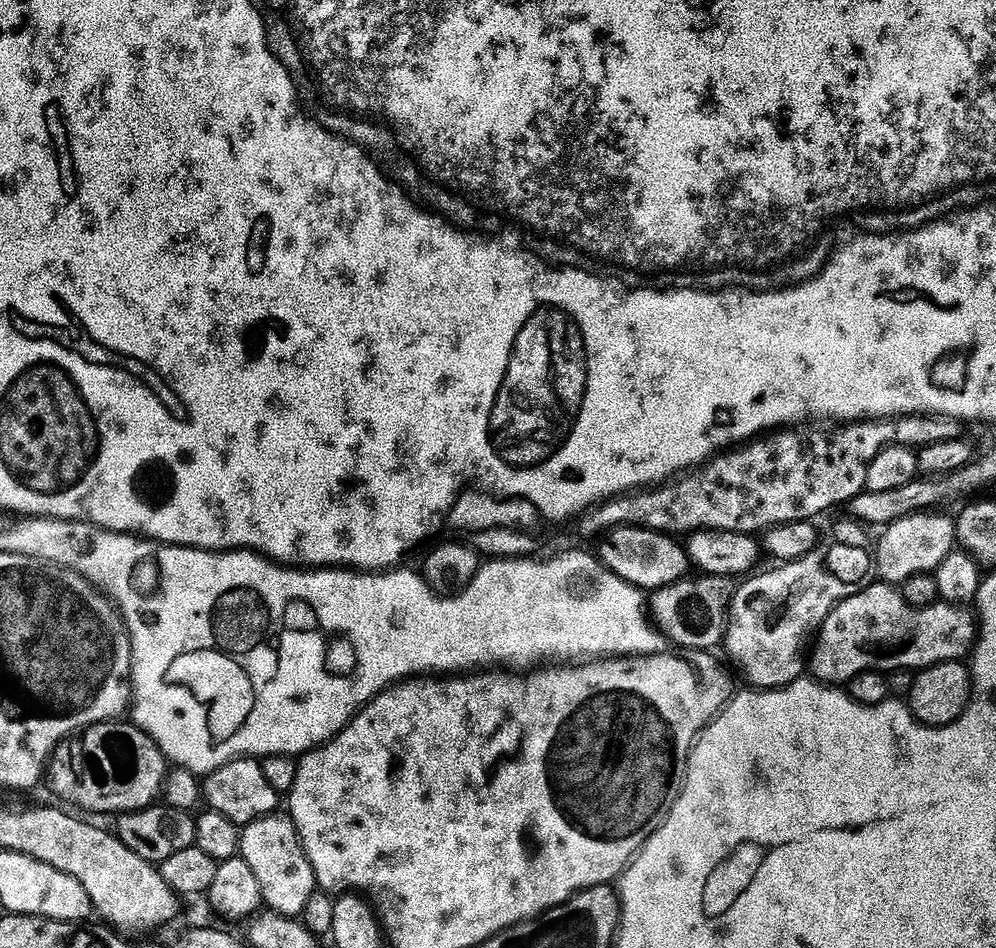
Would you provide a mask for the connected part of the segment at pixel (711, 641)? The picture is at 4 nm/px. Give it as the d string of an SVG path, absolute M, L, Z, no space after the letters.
M696 574L653 591L650 596L650 616L657 628L672 640L677 649L712 652L725 643L732 600L738 587L730 576Z

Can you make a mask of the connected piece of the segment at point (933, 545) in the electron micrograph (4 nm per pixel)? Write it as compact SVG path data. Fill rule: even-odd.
M923 510L910 516L894 521L881 531L880 545L874 548L875 571L879 579L885 584L902 586L907 580L913 580L916 576L926 576L939 573L940 568L957 551L956 521L950 515L943 516L940 510Z

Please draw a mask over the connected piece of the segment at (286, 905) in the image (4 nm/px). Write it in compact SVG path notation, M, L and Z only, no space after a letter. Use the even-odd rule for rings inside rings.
M273 814L243 825L240 833L240 857L250 866L262 889L265 905L278 915L303 917L308 901L318 891L316 871L300 841L291 815Z

